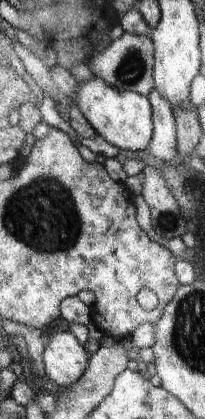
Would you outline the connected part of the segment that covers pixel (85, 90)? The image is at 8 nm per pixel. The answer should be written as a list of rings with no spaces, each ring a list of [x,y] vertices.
[[[98,77],[78,84],[76,106],[106,142],[130,152],[140,152],[150,146],[154,134],[154,109],[147,96],[140,96],[134,91],[121,91]]]

